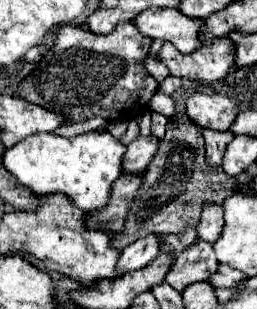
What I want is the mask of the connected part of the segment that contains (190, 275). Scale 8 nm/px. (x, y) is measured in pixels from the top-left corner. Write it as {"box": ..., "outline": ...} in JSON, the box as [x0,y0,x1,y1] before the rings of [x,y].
{"box":[165,240,217,292],"outline":[[[199,240],[189,248],[185,248],[175,258],[175,262],[171,264],[165,276],[165,282],[173,286],[177,292],[181,292],[187,284],[207,280],[207,276],[211,276],[215,268],[217,268],[217,260],[211,244],[205,240]]]}

